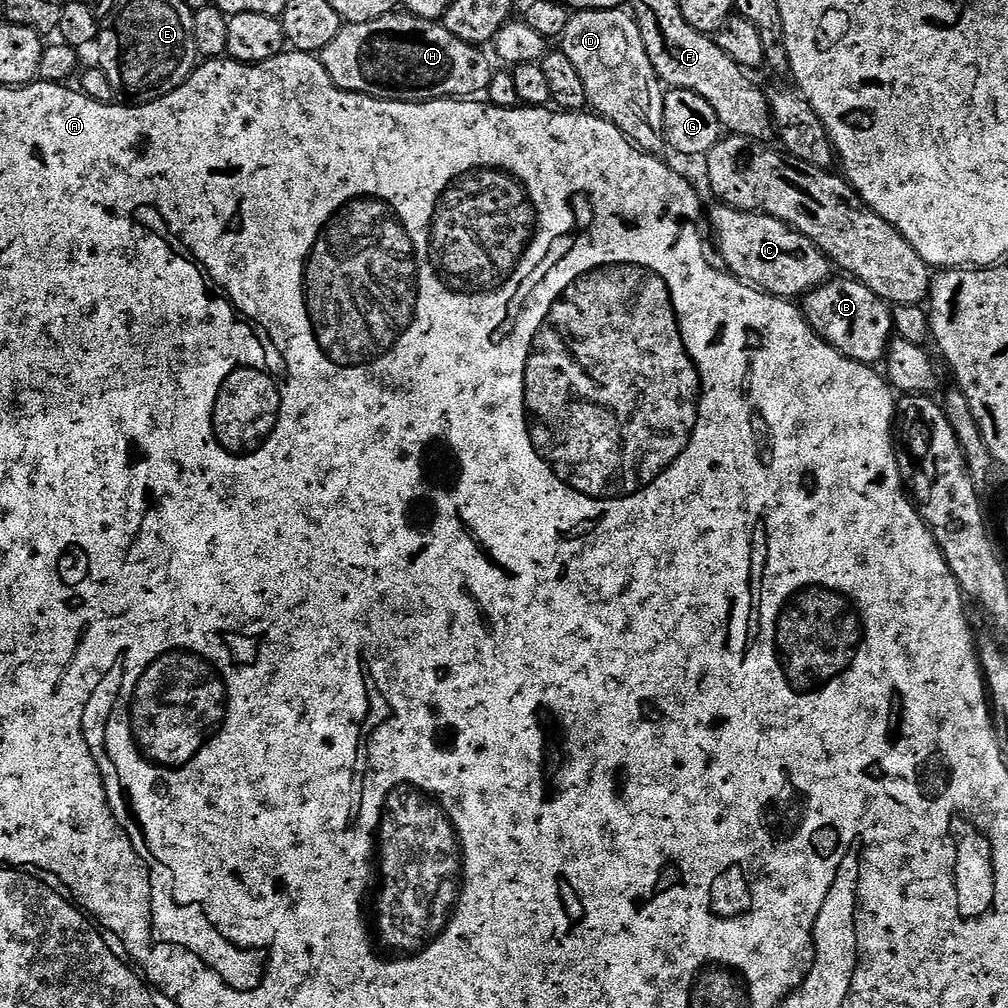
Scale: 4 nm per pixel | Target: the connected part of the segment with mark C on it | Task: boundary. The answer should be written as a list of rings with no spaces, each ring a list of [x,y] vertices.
[[[716,206],[712,212],[712,228],[716,231],[716,244],[727,269],[769,295],[794,300],[812,292],[831,277],[832,262],[823,249],[809,236],[773,216]]]

